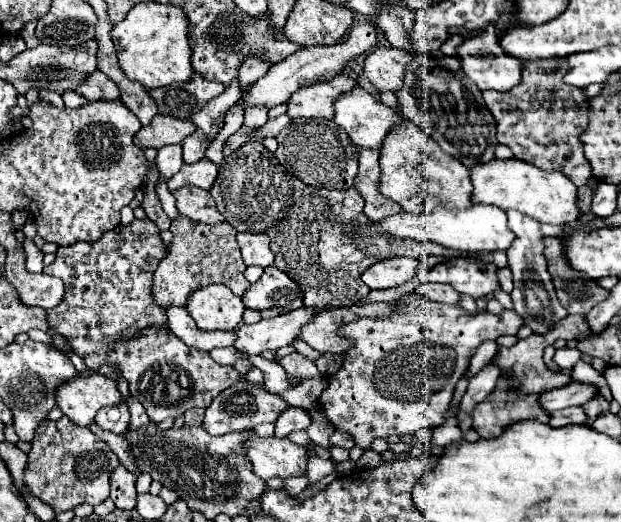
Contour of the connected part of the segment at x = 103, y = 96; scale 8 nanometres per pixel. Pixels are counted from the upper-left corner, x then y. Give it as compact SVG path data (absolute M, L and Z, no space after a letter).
M100 70L92 72L84 82L74 86L74 92L84 96L88 102L94 102L94 100L118 100L120 98L116 84L110 78L106 78Z

